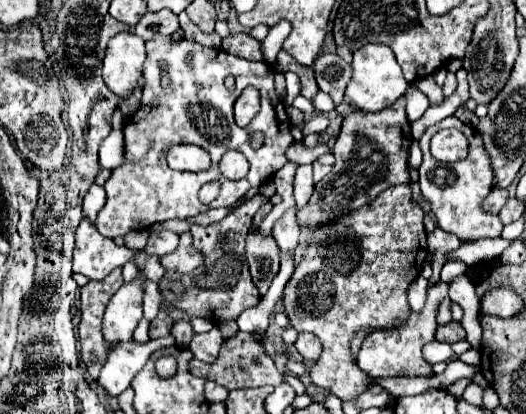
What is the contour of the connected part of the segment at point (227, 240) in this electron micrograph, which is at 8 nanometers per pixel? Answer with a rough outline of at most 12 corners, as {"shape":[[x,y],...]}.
{"shape":[[258,193],[222,221],[190,225],[206,261],[168,271],[164,301],[214,325],[258,305],[244,241]]}

